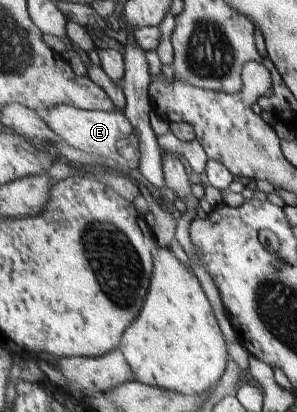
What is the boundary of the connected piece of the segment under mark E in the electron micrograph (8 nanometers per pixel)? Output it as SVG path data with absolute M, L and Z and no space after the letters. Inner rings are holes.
M59 105L43 114L48 125L57 133L61 141L86 153L106 157L114 162L119 170L141 167L141 146L135 127L124 110L83 110L76 106Z

